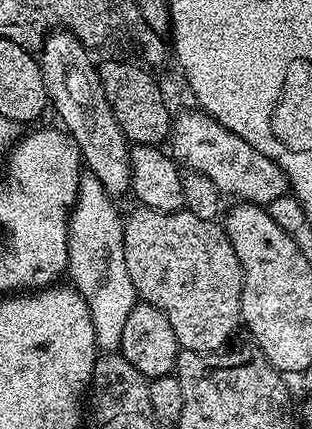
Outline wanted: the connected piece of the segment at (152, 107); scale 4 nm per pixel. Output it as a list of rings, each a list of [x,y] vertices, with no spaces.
[[[102,60],[97,67],[99,81],[124,136],[131,143],[158,146],[171,135],[172,112],[168,110],[159,84],[145,67],[138,66],[118,60]]]

